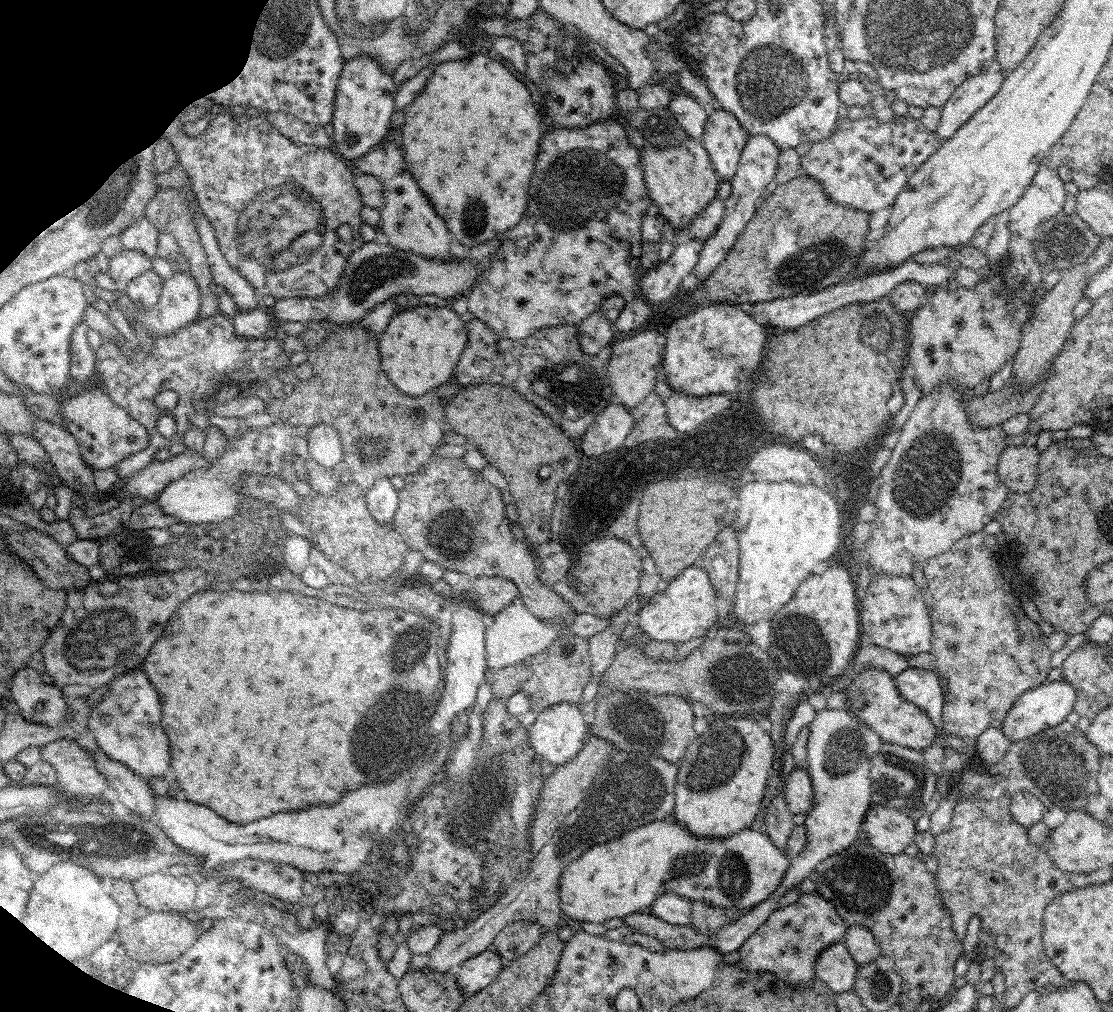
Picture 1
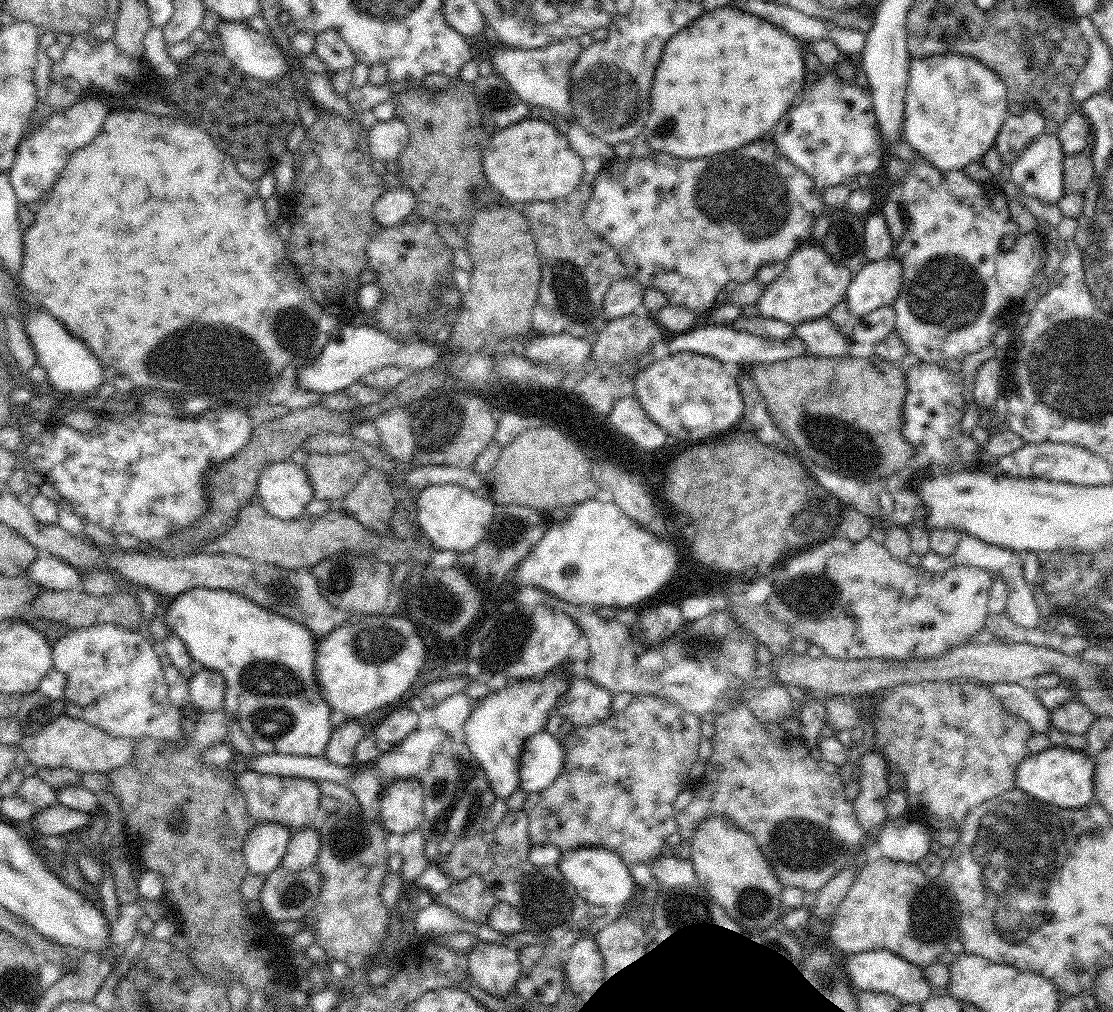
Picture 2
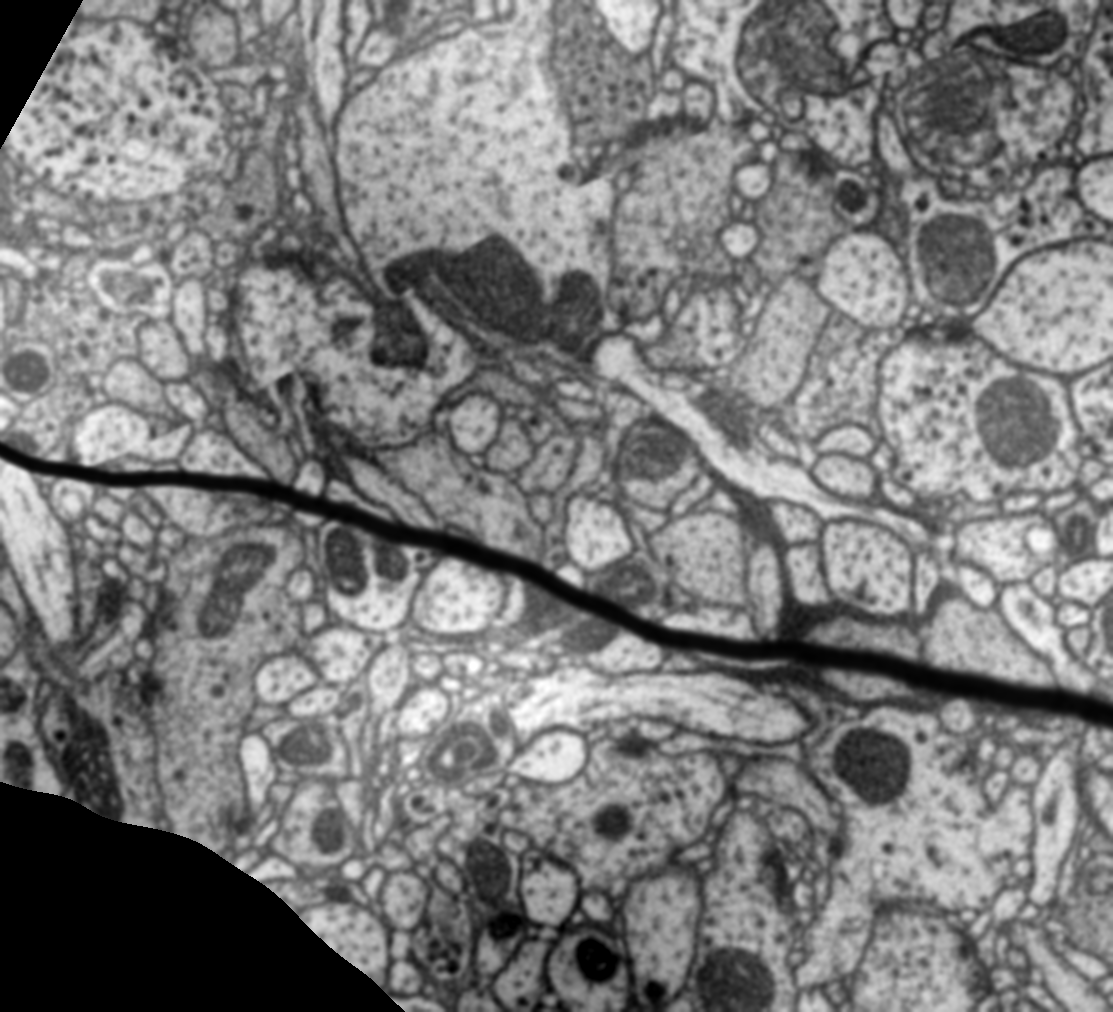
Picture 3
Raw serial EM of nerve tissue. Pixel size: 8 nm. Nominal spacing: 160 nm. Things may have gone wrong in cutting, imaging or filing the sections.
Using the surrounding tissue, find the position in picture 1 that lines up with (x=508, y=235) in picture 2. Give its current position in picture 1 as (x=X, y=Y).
(x=471, y=403)

